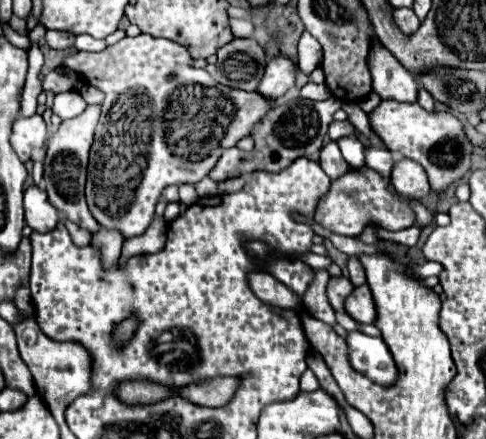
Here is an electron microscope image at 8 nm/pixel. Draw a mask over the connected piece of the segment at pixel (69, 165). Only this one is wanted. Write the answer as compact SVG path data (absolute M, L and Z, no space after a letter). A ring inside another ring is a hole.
M88 105L86 111L70 121L62 121L56 135L46 145L46 161L44 161L44 179L46 179L46 193L48 201L64 213L70 221L78 223L80 227L88 229L90 233L98 231L100 225L88 211L86 199L84 199L84 183L86 183L86 165L88 165L88 151L94 139L94 127L100 117L98 105Z

